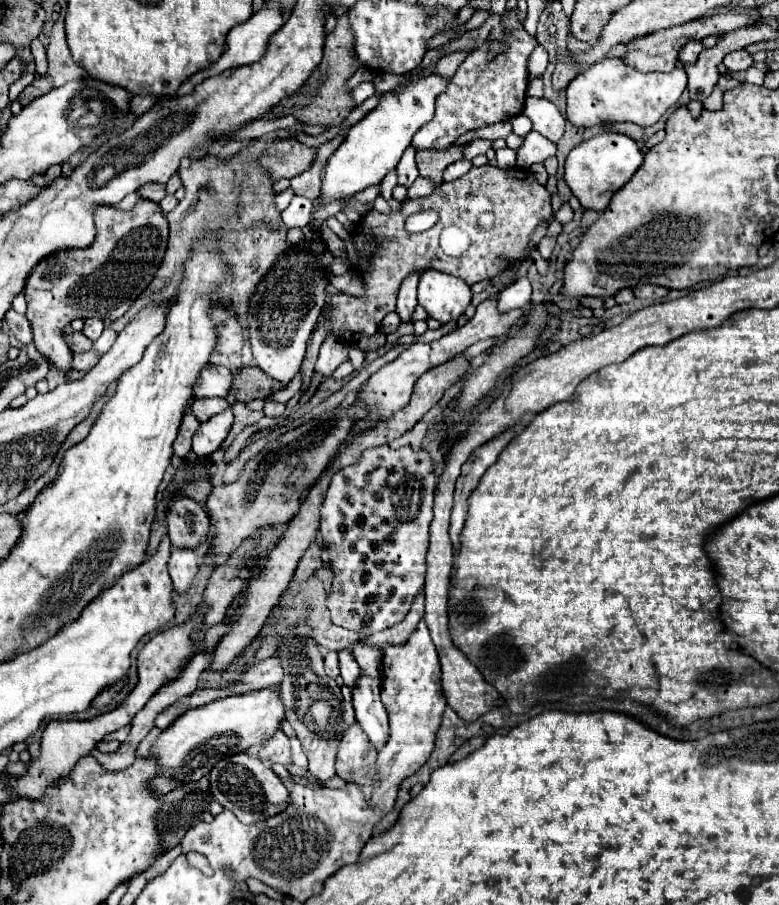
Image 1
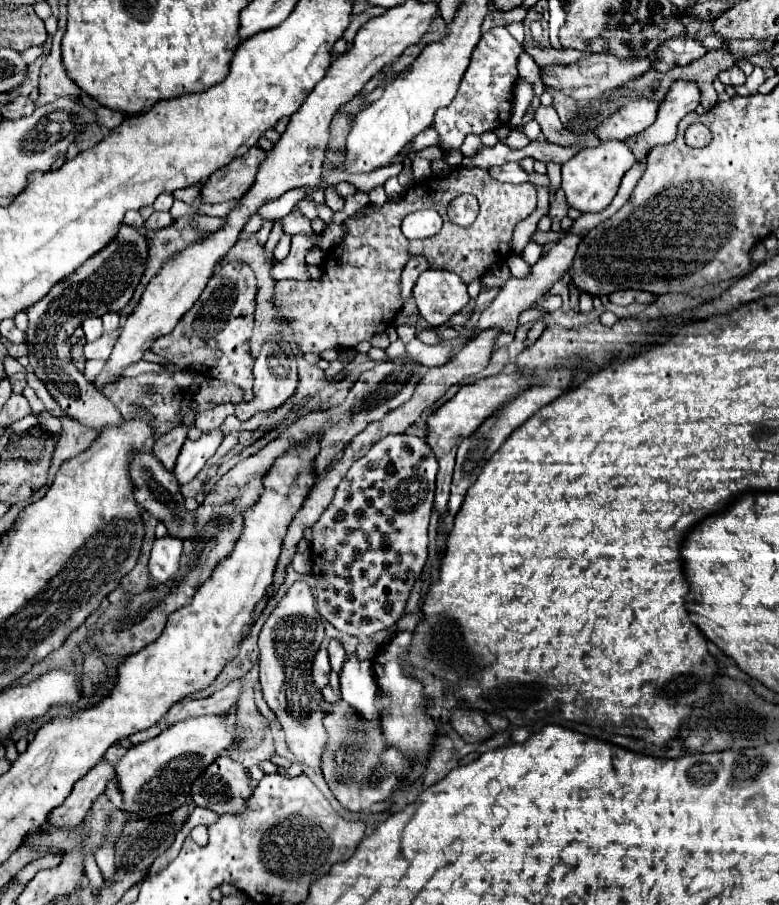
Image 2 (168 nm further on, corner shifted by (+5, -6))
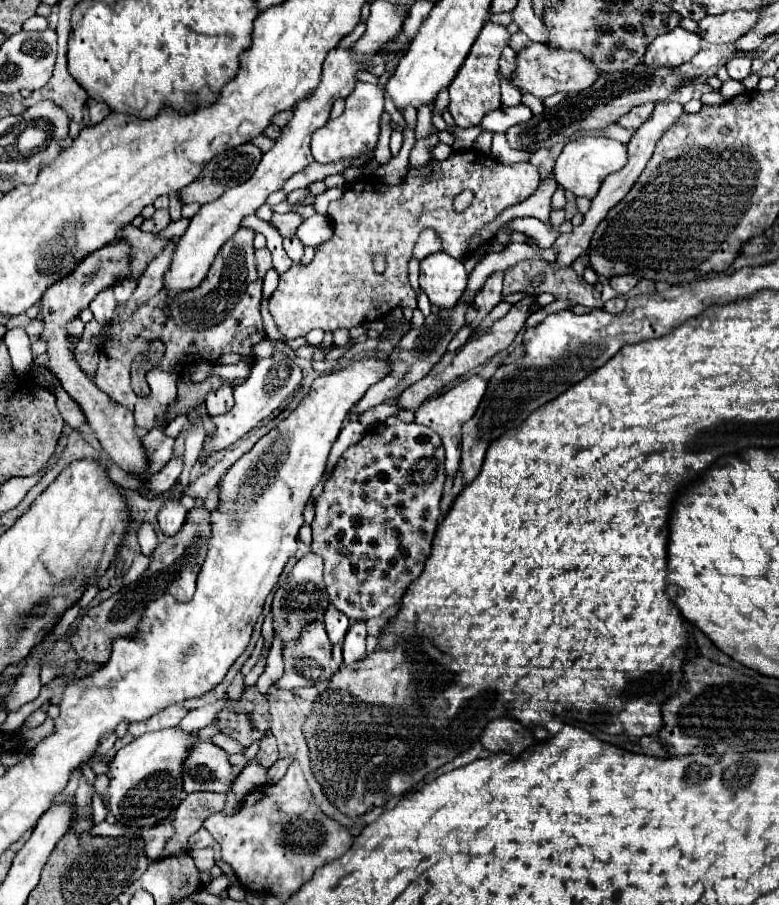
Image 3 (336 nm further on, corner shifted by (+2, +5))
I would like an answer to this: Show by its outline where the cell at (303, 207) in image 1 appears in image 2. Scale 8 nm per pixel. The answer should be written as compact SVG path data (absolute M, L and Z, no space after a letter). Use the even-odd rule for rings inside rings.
M284 234L284 236L280 238L276 250L274 250L274 260L276 260L276 262L282 262L282 260L288 256L288 252L290 252L290 236Z

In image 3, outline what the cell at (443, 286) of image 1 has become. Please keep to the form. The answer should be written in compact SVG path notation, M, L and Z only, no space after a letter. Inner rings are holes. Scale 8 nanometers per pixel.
M443 251L433 253L421 261L421 291L439 309L451 309L457 305L467 287L467 279L469 273L465 271L463 261L453 259Z

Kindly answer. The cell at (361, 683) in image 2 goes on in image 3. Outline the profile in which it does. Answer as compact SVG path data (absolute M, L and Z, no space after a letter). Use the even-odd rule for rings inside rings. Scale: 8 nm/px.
M353 623L345 635L345 641L343 641L343 659L345 659L345 665L355 665L359 663L361 659L367 657L367 651L365 651L365 637L367 637L367 631L365 631L365 623Z

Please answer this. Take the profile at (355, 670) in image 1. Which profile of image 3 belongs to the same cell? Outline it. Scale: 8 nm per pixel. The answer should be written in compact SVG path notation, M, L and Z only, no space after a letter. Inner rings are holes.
M329 605L329 611L325 613L325 627L327 627L327 635L331 639L333 645L343 643L347 629L349 629L349 619L345 615L341 615L341 611L337 611L333 605Z

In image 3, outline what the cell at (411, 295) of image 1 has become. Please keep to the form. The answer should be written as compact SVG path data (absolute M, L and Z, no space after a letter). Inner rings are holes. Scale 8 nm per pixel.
M425 229L425 231L419 235L417 243L415 243L413 257L415 257L417 261L423 261L425 257L429 257L429 255L433 255L433 253L437 253L437 251L441 251L441 241L437 239L437 233L435 233L433 229Z

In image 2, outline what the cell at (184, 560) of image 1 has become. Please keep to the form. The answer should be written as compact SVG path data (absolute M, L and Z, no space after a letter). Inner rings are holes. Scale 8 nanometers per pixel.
M170 534L156 538L148 562L150 578L156 582L166 582L178 572L178 562L182 554L182 540Z

